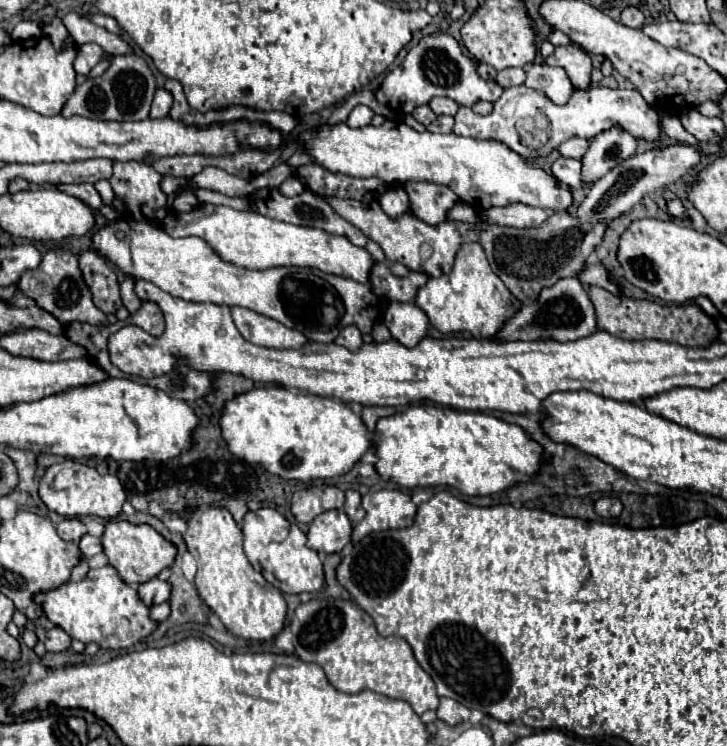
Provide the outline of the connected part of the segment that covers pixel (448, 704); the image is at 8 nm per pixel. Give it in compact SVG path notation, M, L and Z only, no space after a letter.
M440 698L440 706L438 706L438 718L442 722L446 722L448 726L456 726L460 722L466 722L470 718L470 710L462 704L458 704L452 698Z

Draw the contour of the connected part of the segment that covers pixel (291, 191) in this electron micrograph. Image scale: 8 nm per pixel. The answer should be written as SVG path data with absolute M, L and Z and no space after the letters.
M290 176L290 178L286 178L286 180L280 184L280 192L282 192L282 194L288 194L288 196L302 194L302 184L300 184L298 178Z

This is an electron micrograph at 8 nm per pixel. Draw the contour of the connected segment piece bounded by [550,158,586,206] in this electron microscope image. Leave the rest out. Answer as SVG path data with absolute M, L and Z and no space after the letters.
M558 158L550 172L558 178L560 184L564 184L570 188L574 196L574 204L579 205L585 198L586 182L582 180L582 162L580 160L572 160L572 158Z

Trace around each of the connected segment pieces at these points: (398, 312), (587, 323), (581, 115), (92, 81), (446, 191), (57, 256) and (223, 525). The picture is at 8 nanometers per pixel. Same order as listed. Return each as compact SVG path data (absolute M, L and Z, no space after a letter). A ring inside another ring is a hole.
M392 302L384 314L384 324L392 338L408 348L416 346L428 332L428 316L416 304Z
M562 278L560 282L556 282L556 286L544 288L536 302L522 306L516 318L512 318L512 322L506 322L504 330L500 330L496 338L502 340L552 338L558 342L568 342L568 340L584 338L594 330L596 330L596 316L586 288L580 284L578 278Z
M514 86L504 90L504 94L494 102L492 114L482 116L462 106L454 118L456 118L454 132L458 136L500 140L512 150L516 150L522 158L548 156L554 148L558 148L564 140L572 136L590 140L612 126L622 126L632 136L642 140L654 142L660 138L660 112L654 110L638 90L620 90L620 88L612 90L602 86L576 90L570 102L564 106L556 106L548 102L548 98L544 98L544 94L536 90L528 90L526 86Z
M138 54L114 56L110 68L100 78L88 78L74 90L74 94L70 96L62 110L62 116L84 116L92 120L116 120L116 122L144 120L148 118L154 92L156 80L144 58L140 58Z
M408 182L404 190L410 196L410 212L430 226L438 226L440 222L448 220L448 212L458 202L458 196L448 186Z
M50 250L44 254L40 266L36 270L28 270L22 274L20 282L18 282L18 290L32 298L42 310L50 312L54 318L58 318L62 324L80 320L80 322L92 322L94 326L108 326L108 318L104 312L100 312L90 296L90 290L86 288L82 274L78 270L78 258L68 252L68 250ZM34 288L34 290L30 290Z
M206 508L202 512L188 510L188 530L184 534L188 552L198 562L196 590L200 598L218 614L222 624L246 640L274 638L286 620L286 602L282 592L256 574L242 548L242 528L234 522L226 508Z

